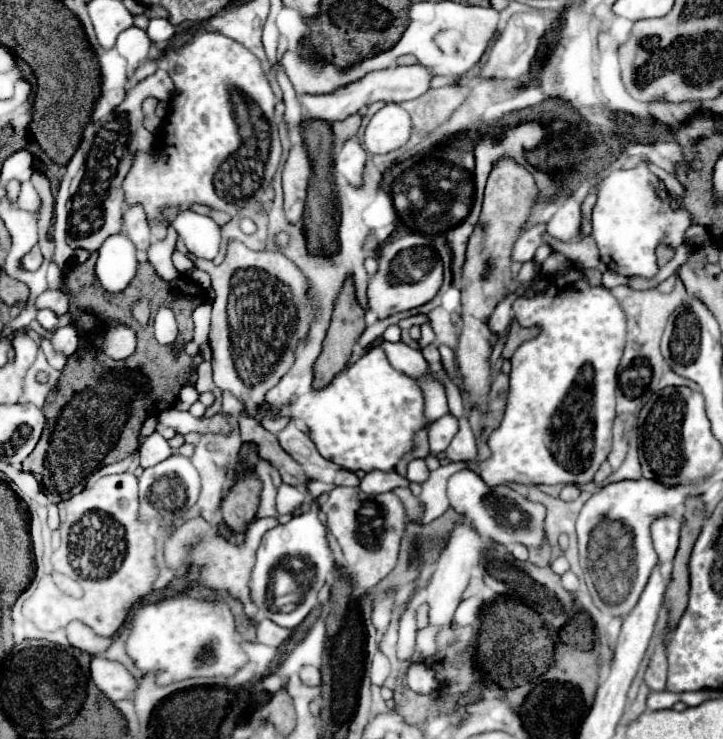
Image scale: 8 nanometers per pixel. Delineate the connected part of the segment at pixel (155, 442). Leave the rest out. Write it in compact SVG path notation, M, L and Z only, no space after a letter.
M153 433L149 439L145 439L139 447L139 455L141 455L141 467L153 467L157 463L161 463L163 459L167 459L173 453L173 449L169 447L169 443L159 435Z

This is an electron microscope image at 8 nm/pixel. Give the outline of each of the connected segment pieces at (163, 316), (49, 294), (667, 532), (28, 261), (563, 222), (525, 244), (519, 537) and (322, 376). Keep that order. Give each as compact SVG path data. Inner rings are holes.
M161 307L157 317L155 317L155 337L159 343L165 343L165 345L171 345L175 343L177 339L177 323L175 323L175 315L171 309L167 307Z
M51 289L51 291L45 291L41 293L35 303L33 303L35 309L51 309L57 313L57 317L65 315L67 309L69 309L69 295L61 289Z
M661 517L651 525L655 551L659 555L659 563L663 569L669 569L669 565L673 563L679 545L679 527L681 523L673 517Z
M39 247L31 249L31 251L23 257L23 267L25 267L25 269L29 269L29 271L39 269L39 265L41 265L41 263L43 263L43 255L39 253Z
M569 197L559 211L545 223L547 233L559 241L579 241L579 225L581 225L581 207L579 203Z
M535 225L531 229L525 229L517 241L515 241L515 249L511 253L511 261L519 261L519 263L527 263L533 259L537 247L543 243L541 233L545 231L545 225Z
M461 469L455 475L449 477L447 483L447 495L451 501L451 507L463 515L463 521L467 525L471 525L481 537L487 537L495 543L501 543L505 547L513 545L513 543L521 543L527 549L537 549L543 545L545 539L545 507L541 503L529 501L523 495L519 495L517 491L505 487L505 485L497 485L497 487L489 487L475 471L471 469ZM519 509L521 517L519 521L511 517L511 511Z
M347 277L337 301L335 301L335 309L333 309L333 317L331 317L331 325L327 329L327 337L323 341L323 349L321 349L321 355L317 357L317 363L315 363L315 387L325 387L329 385L329 381L345 367L345 363L349 361L351 357L351 349L353 345L357 343L359 335L363 333L365 329L365 319L363 319L365 311L361 309L361 305L357 303L357 297L355 297L355 283L353 283L353 277Z

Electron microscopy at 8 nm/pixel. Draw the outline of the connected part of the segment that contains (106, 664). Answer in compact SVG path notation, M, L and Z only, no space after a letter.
M95 657L91 661L91 677L111 701L127 699L129 693L137 689L137 679L127 671L127 667L105 657Z

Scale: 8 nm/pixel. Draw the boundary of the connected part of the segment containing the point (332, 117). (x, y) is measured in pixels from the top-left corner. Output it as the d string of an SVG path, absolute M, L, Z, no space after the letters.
M413 65L413 67L393 67L393 69L385 69L385 71L375 71L365 75L361 81L339 89L335 93L329 95L303 95L299 97L301 109L303 109L303 119L309 121L325 121L325 123L335 123L335 121L343 121L349 115L355 115L361 107L371 105L375 101L391 101L391 103L401 103L407 99L415 99L419 95L423 95L429 89L429 69L423 65Z

